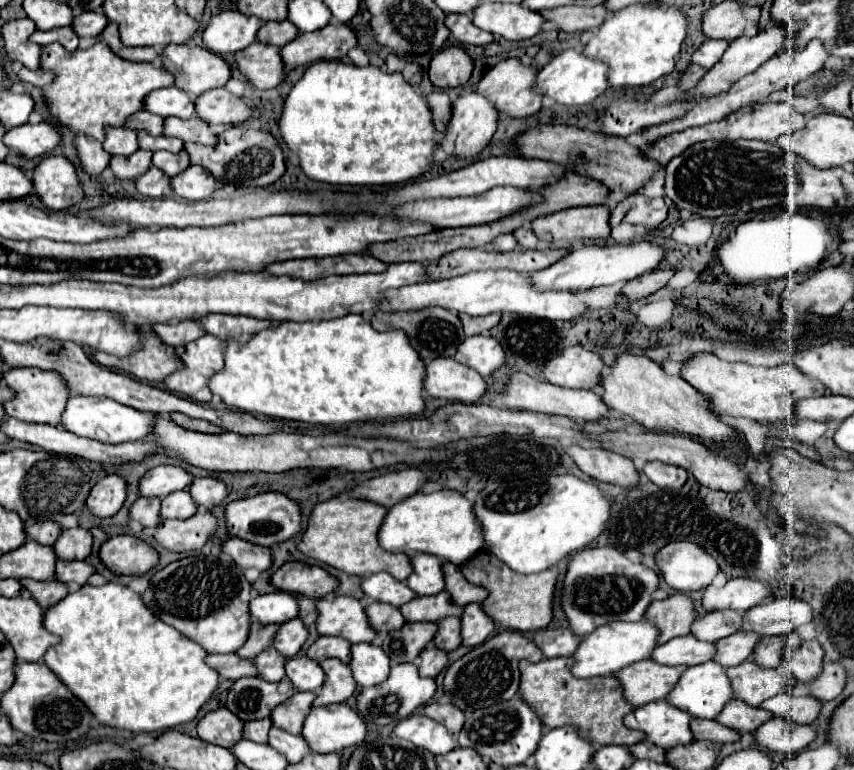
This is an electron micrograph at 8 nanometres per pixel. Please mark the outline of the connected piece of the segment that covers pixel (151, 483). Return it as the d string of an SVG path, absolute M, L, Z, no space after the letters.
M156 466L140 478L138 490L140 490L140 496L164 498L176 490L188 488L192 480L194 476L178 466Z

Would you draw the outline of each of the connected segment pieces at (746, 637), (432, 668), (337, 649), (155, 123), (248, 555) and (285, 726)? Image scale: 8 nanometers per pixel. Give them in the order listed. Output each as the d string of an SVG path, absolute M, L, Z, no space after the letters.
M736 632L732 636L726 636L724 640L716 642L716 656L712 658L714 662L720 662L720 666L738 666L744 660L752 656L752 650L760 636L752 632Z
M426 646L420 654L420 664L418 664L418 672L420 676L430 676L436 678L442 668L448 664L448 656L444 650L436 648L436 646Z
M320 636L306 652L308 658L322 662L326 658L338 658L344 664L350 660L350 642L344 638L330 638L330 636Z
M140 110L140 112L134 112L126 122L124 122L124 128L132 128L132 130L146 130L150 132L152 136L158 136L162 134L162 124L164 124L164 118L160 116L154 116L146 110Z
M228 538L222 544L222 552L232 556L232 560L240 568L258 568L262 572L272 566L272 556L270 556L268 548L254 546L246 540L240 540L240 538Z
M314 692L292 694L284 704L280 704L280 708L272 710L272 716L270 716L272 724L290 734L300 734L304 718L308 716L308 712L312 708L314 698L316 698Z

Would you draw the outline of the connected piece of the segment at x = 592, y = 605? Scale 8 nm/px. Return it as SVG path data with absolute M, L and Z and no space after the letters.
M584 548L570 556L562 584L562 610L576 636L586 636L600 624L612 620L642 620L652 592L658 588L658 574L644 564L630 562L616 548Z

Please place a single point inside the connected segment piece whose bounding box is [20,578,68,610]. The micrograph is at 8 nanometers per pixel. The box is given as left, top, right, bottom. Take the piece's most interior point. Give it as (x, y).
(47, 594)

